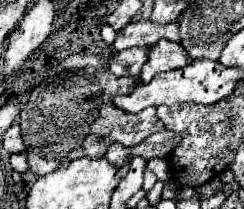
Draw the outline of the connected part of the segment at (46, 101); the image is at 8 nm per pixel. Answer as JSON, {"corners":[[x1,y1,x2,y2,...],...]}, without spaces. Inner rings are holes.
{"corners":[[83,68,77,72,61,72,33,88,19,120,29,170,45,176,75,158,101,158,113,142,135,146,153,132,163,130,155,108,147,108,141,114,127,114,113,106,113,96,131,92,135,82,135,78,115,78,105,68]]}

